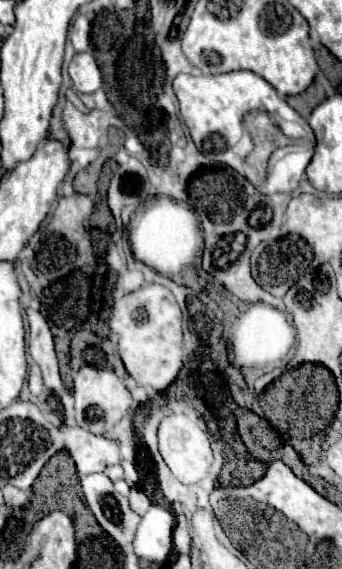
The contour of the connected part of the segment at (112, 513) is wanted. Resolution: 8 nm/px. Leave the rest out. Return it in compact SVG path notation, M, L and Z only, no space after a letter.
M93 473L81 479L83 495L99 525L121 545L125 553L133 551L133 537L141 517L129 507L127 497L119 495L111 479L103 473Z

